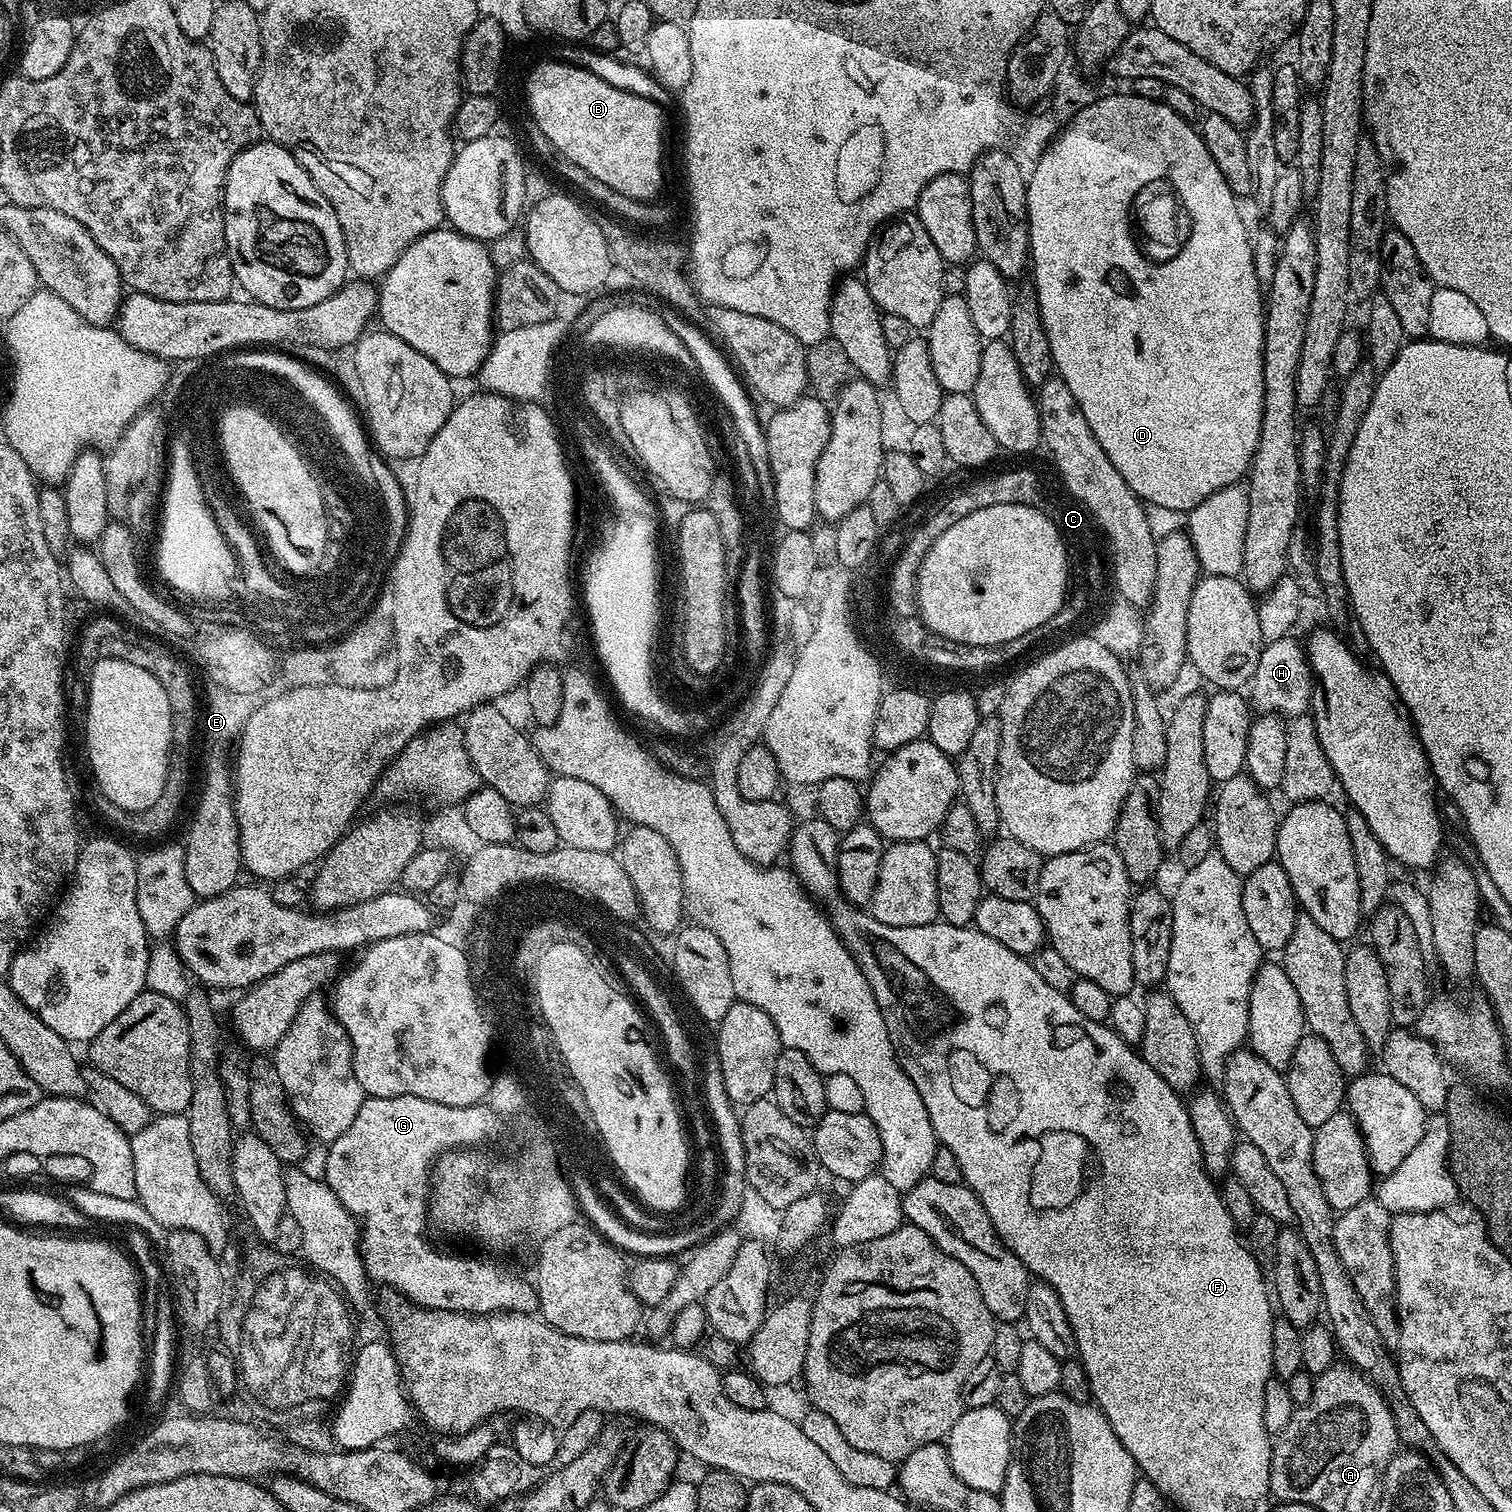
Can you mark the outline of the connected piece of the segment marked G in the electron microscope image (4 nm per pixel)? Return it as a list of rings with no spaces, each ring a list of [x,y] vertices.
[[[368,1096],[362,1102],[358,1110],[358,1118],[354,1118],[354,1123],[350,1125],[350,1130],[342,1134],[338,1139],[331,1141],[327,1145],[328,1157],[326,1158],[326,1176],[324,1183],[338,1194],[342,1206],[360,1225],[360,1255],[365,1262],[367,1269],[371,1269],[371,1277],[374,1285],[389,1284],[393,1293],[399,1294],[403,1299],[413,1303],[418,1308],[433,1308],[434,1310],[444,1310],[446,1312],[466,1312],[473,1316],[491,1316],[498,1312],[531,1312],[537,1311],[536,1289],[531,1279],[523,1280],[516,1272],[508,1272],[492,1260],[479,1260],[476,1256],[447,1256],[444,1252],[432,1248],[430,1241],[424,1237],[424,1231],[430,1223],[430,1177],[434,1172],[434,1165],[445,1152],[455,1150],[461,1146],[470,1146],[473,1140],[483,1139],[489,1136],[496,1128],[496,1118],[492,1112],[484,1111],[475,1104],[470,1106],[442,1106],[442,1102],[426,1102],[426,1098],[414,1098],[413,1096],[395,1096],[394,1098],[378,1098]]]

